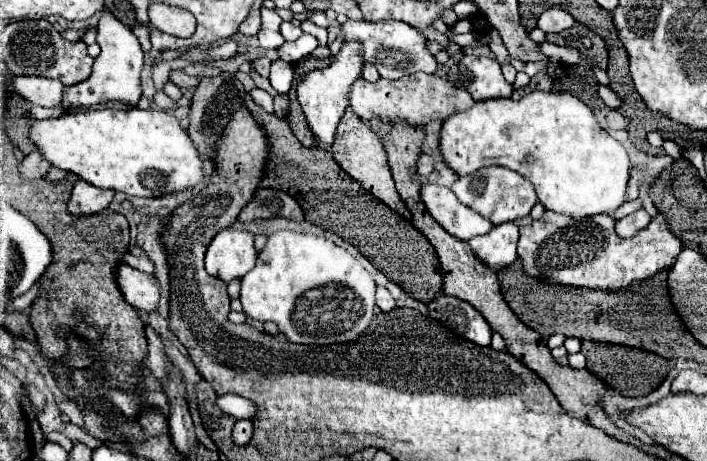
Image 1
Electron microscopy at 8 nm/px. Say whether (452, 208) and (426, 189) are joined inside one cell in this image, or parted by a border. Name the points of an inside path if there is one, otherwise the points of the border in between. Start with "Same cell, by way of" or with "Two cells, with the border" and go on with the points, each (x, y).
Same cell, by way of (439, 200)

